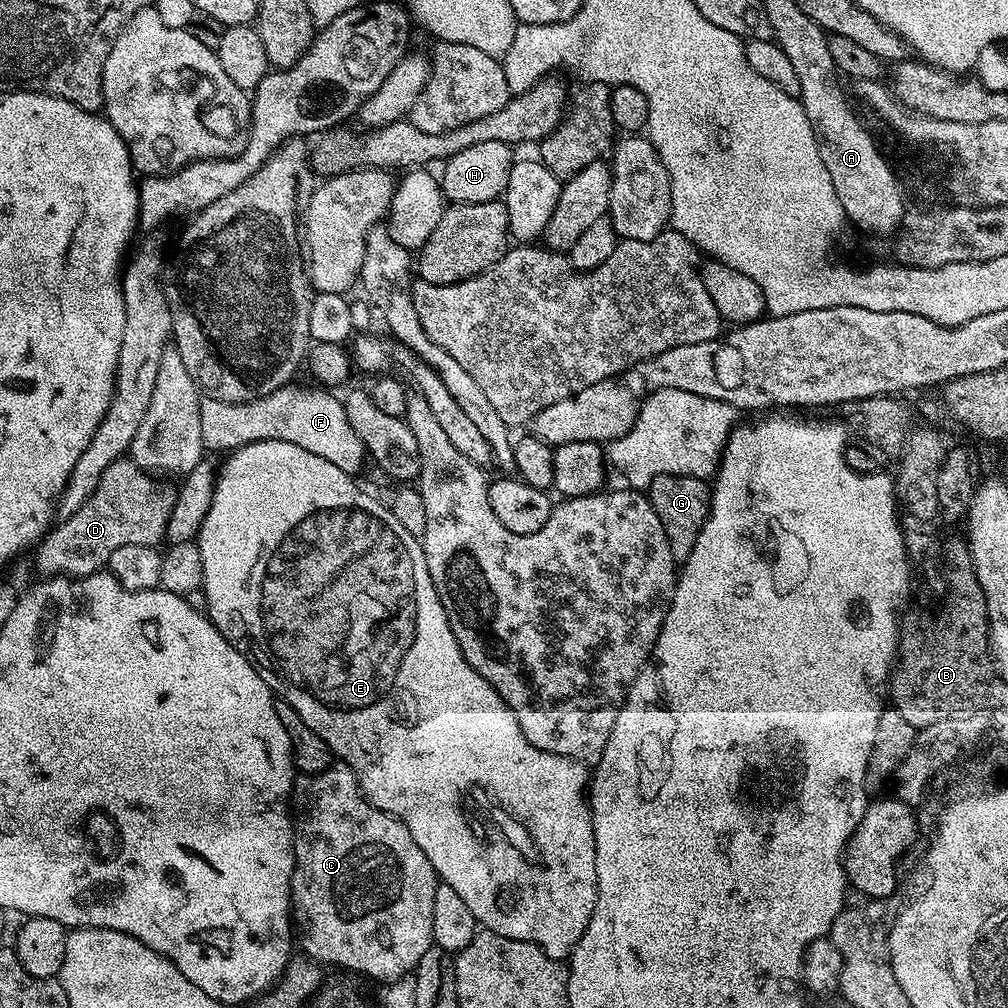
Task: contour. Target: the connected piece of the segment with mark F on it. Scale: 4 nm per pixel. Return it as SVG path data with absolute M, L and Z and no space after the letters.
M287 384L283 388L272 391L262 398L252 399L246 403L228 403L209 396L200 397L200 423L204 447L207 451L226 450L233 451L244 444L253 444L254 441L286 441L304 450L309 450L318 457L334 463L344 473L354 476L361 468L364 460L366 462L366 451L364 444L359 438L346 416L343 401L328 394L329 391L317 388L318 390L302 390L294 388L294 385Z

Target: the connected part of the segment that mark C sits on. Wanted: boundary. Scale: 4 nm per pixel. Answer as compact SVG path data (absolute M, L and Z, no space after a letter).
M334 762L321 772L297 775L292 781L290 804L295 812L294 858L296 859L296 869L292 875L292 910L290 915L295 931L298 933L299 947L300 944L304 947L303 955L321 965L337 964L340 968L349 968L352 972L361 972L362 975L369 976L372 980L384 980L383 982L401 980L404 976L415 973L422 954L426 954L426 950L433 947L434 890L438 883L434 866L430 866L430 858L426 858L426 854L422 854L422 846L418 846L418 842L414 842L410 830L406 830L406 826L398 817L378 810L369 800L364 799L364 792L360 788L354 770L350 770L339 762Z

